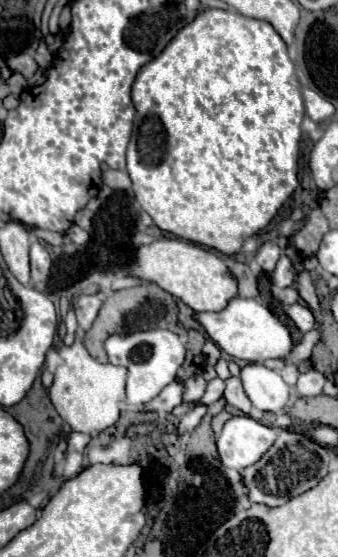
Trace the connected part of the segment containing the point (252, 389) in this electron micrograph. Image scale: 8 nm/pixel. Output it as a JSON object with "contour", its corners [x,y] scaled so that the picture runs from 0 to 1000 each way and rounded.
{"contour":[[[731,654],[713,664],[713,682],[725,707],[754,732],[778,740],[825,740],[849,732],[861,707],[825,668],[778,654]]]}

